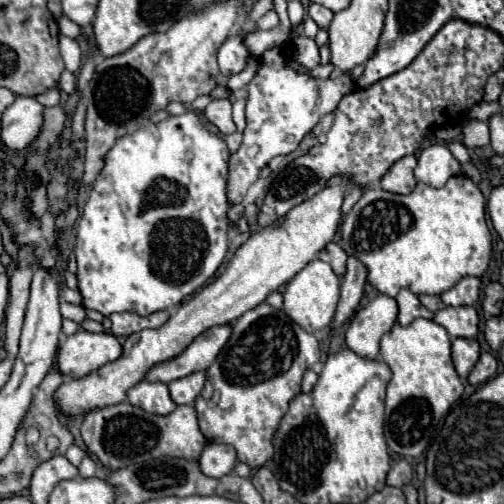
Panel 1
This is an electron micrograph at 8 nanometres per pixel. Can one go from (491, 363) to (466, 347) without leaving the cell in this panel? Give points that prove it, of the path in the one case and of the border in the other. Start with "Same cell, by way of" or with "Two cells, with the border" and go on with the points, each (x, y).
Two cells, with the border (468, 381), (469, 374), (473, 371), (475, 364), (479, 361), (482, 352)

